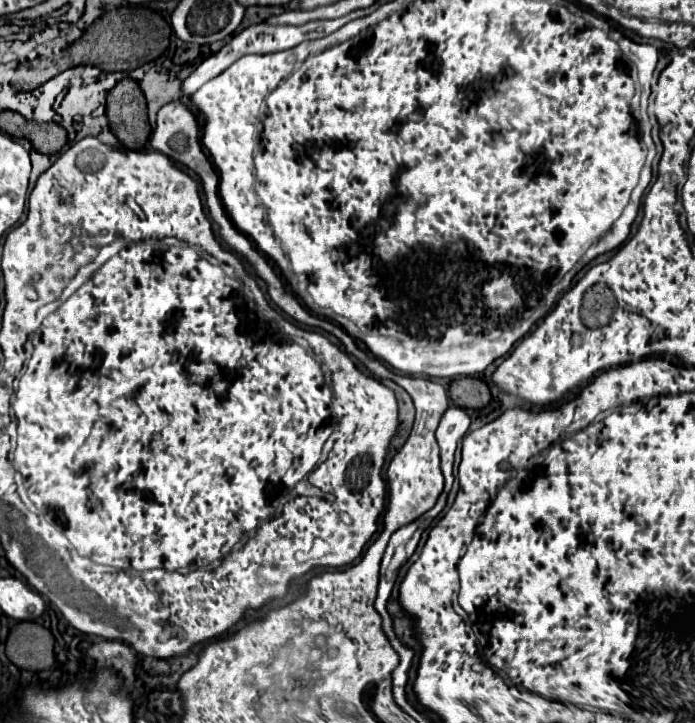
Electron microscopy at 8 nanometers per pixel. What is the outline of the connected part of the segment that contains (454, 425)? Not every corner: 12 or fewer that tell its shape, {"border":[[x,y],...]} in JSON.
{"border":[[451,405],[437,427],[445,491],[453,485],[457,441],[469,429],[465,409]]}

